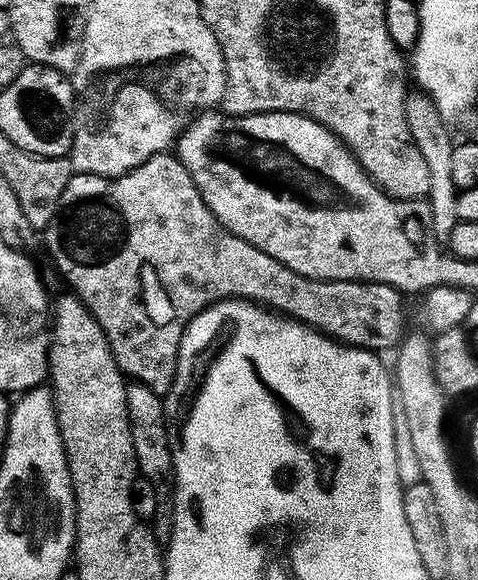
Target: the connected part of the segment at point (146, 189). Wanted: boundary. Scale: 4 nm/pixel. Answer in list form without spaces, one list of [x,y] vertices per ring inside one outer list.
[[[172,153],[153,154],[143,164],[139,164],[135,169],[128,170],[126,174],[120,174],[118,178],[104,178],[98,174],[79,174],[74,173],[73,179],[63,188],[63,196],[59,196],[59,208],[51,220],[51,224],[43,232],[43,246],[49,249],[49,254],[53,257],[53,262],[57,265],[57,270],[69,281],[68,289],[76,294],[78,300],[83,303],[95,316],[99,328],[107,336],[111,344],[111,352],[115,356],[115,364],[120,368],[121,373],[126,379],[132,380],[139,385],[145,385],[157,395],[163,396],[171,388],[173,378],[177,374],[177,357],[179,356],[179,344],[187,324],[201,310],[206,310],[215,302],[224,302],[227,298],[239,298],[246,302],[256,302],[278,314],[285,315],[286,318],[294,318],[297,322],[304,322],[312,330],[318,330],[329,338],[334,338],[337,342],[343,342],[346,346],[360,346],[363,350],[382,352],[388,346],[396,347],[402,341],[406,333],[405,328],[405,302],[402,291],[394,286],[379,284],[378,282],[324,282],[321,278],[308,278],[267,256],[267,252],[259,252],[255,244],[247,244],[239,236],[235,236],[225,225],[214,216],[211,208],[199,196],[199,188],[195,188],[195,180],[191,180],[191,172],[183,168],[183,164]]]

